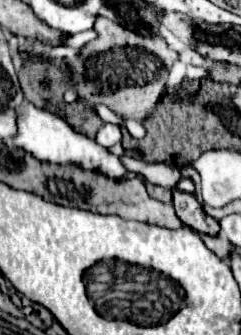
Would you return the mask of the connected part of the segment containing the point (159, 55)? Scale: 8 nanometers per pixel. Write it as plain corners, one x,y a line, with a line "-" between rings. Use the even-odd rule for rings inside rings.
97,16
93,30
97,32
97,38
81,48
77,64
67,64
73,90
93,112
97,104
105,104
121,120
145,120
145,116
149,116
157,106
157,100
165,90
169,70
179,54
167,46
163,36
139,36
107,16

